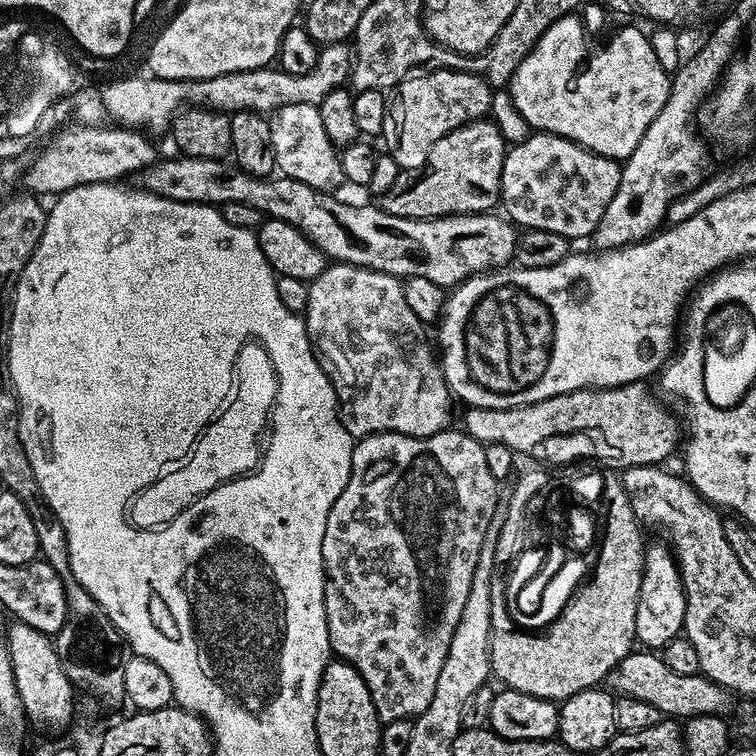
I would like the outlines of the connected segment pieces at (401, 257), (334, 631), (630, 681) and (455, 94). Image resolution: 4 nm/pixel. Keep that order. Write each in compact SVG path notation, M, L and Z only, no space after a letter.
M176 154L173 160L160 158L150 167L137 172L134 184L137 189L162 198L170 198L174 202L213 206L242 202L246 206L254 206L254 210L264 213L265 217L286 222L302 234L306 234L306 238L313 240L329 261L378 270L397 278L409 276L428 278L445 290L461 284L472 276L477 276L479 272L490 272L511 265L516 254L517 229L500 214L437 216L430 220L398 218L371 203L362 206L345 206L342 202L338 202L338 198L333 193L319 192L314 186L306 186L306 182L291 180L283 174L273 174L269 177L251 176L227 159L211 160L183 154Z
M445 430L433 436L403 436L397 432L376 432L372 436L357 439L352 450L352 473L346 482L346 490L342 490L342 494L338 494L338 502L334 502L334 506L326 518L326 534L322 538L324 605L326 606L326 622L328 623L328 637L332 643L332 652L339 659L343 660L345 664L352 664L354 670L358 670L358 674L362 674L362 678L370 690L370 698L374 698L376 713L381 722L412 720L424 713L426 706L430 706L430 698L434 698L434 686L438 686L438 674L442 671L442 662L446 662L446 654L450 654L450 638L454 638L454 630L458 630L458 618L462 618L462 610L466 607L466 597L470 594L470 582L474 582L474 566L478 566L478 554L482 550L482 542L493 527L492 515L496 512L496 488L498 488L498 482L494 478L494 474L490 474L490 466L486 466L484 445L479 444L473 436L469 436L463 430L452 431Z
M633 650L609 674L607 687L616 696L638 698L640 702L650 702L664 718L687 718L690 716L719 716L727 713L734 701L733 693L721 684L715 684L703 674L677 674L666 666L663 655L652 650Z
M448 68L436 71L429 70L422 76L403 80L396 85L388 101L382 141L388 147L385 148L387 155L392 156L402 170L423 168L436 140L491 113L494 88L483 76L463 70L451 72Z

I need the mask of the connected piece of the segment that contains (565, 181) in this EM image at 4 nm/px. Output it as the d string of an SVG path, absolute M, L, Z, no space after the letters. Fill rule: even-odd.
M533 131L520 145L511 145L505 151L500 179L500 204L503 215L513 225L524 230L554 230L554 234L567 236L572 242L582 239L583 236L584 239L591 237L598 222L602 222L602 214L606 214L606 206L610 206L610 198L614 198L618 190L620 170L621 165L617 161L594 154L566 138L549 132Z

